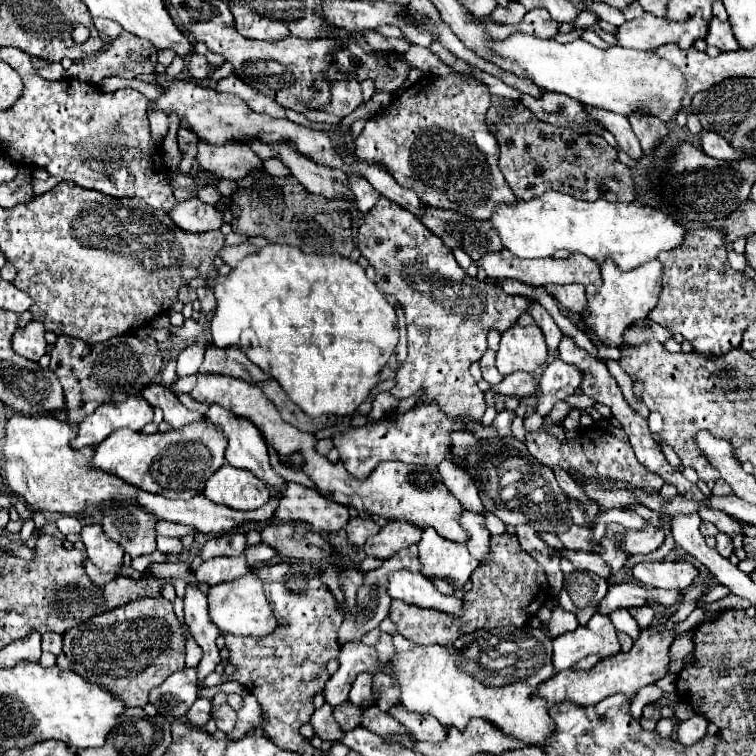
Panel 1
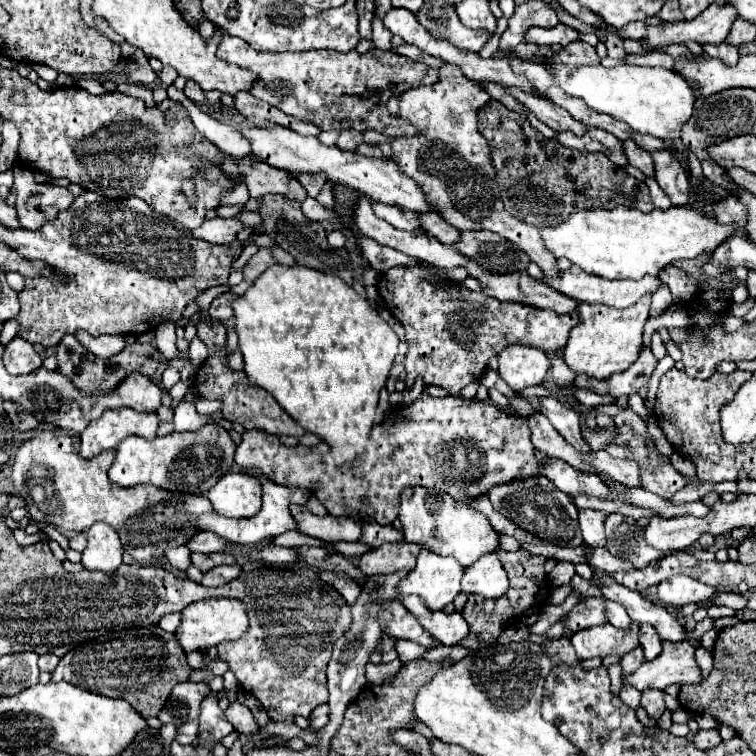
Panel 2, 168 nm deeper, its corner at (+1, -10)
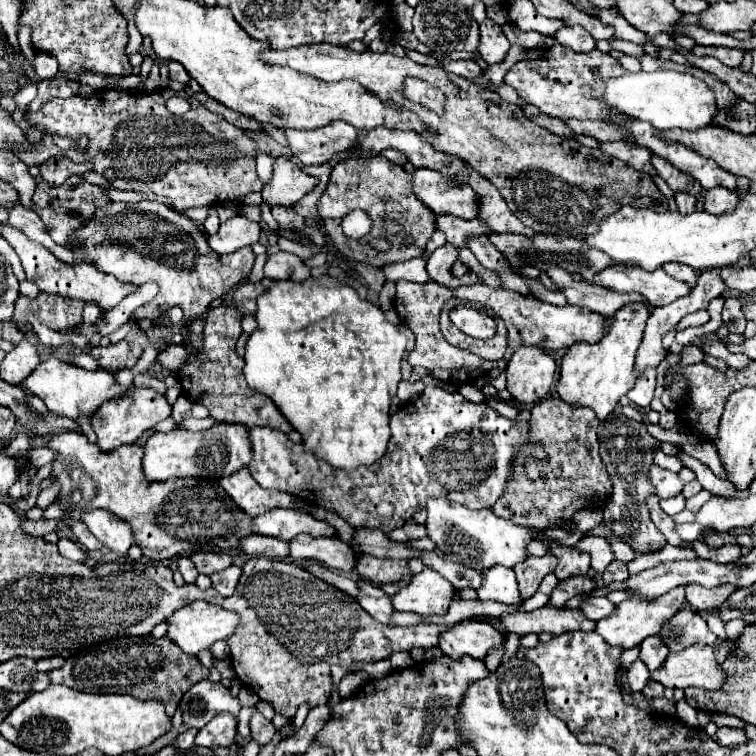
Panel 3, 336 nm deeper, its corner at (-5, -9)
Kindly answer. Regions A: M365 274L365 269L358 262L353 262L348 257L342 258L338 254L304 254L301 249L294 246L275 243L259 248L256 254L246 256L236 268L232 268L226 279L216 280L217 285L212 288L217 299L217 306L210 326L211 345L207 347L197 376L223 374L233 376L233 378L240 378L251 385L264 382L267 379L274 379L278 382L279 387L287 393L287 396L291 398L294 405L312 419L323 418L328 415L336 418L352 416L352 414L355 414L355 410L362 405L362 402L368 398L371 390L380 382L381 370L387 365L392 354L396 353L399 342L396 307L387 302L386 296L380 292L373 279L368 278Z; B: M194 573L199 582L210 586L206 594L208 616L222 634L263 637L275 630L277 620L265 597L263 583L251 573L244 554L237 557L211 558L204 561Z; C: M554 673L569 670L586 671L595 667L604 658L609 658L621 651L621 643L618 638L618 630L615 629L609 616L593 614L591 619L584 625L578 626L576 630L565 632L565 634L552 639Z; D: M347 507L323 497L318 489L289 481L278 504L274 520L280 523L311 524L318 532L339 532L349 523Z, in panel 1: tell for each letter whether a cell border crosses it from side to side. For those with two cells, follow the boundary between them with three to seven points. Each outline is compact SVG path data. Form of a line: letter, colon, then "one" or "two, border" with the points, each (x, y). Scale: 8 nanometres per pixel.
A: two, border (211, 344), (213, 343), (219, 347), (235, 345), (270, 378)
B: two, border (250, 571), (233, 579), (220, 581), (210, 586)
C: two, border (602, 658), (597, 653), (592, 653), (586, 655), (569, 668)
D: one

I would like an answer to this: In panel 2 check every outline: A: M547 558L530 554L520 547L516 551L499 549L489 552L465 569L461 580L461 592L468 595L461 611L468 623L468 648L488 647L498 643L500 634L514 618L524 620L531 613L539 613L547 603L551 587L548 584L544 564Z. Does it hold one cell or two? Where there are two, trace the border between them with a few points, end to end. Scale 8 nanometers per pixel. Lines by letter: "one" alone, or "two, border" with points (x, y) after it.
A: two, border (496, 552), (507, 575), (507, 590), (493, 598), (477, 593), (468, 595)

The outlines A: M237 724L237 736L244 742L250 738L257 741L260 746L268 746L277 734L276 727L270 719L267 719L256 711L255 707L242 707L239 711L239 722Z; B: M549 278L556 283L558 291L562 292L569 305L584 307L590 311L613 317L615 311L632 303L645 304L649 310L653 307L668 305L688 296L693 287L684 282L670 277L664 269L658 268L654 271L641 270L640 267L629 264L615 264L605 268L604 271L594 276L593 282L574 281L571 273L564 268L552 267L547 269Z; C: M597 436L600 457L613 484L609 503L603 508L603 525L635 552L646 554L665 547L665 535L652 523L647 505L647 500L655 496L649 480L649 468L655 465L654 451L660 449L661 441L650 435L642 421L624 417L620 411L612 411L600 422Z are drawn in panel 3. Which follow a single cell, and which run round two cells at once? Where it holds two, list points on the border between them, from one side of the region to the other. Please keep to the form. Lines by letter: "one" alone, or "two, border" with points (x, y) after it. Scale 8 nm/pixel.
A: two, border (255, 710), (249, 718), (251, 737)
B: two, border (592, 283), (603, 286), (606, 289), (619, 290), (623, 293), (639, 293), (653, 306)
C: one

